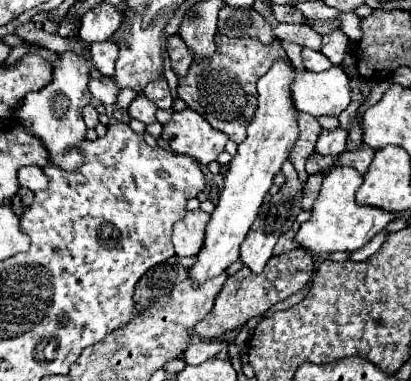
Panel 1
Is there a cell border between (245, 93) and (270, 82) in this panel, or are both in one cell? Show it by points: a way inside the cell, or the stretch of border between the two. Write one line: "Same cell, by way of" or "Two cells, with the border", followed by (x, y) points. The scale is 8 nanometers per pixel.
Two cells, with the border (238, 144), (241, 144), (246, 139), (247, 127), (253, 120), (257, 110), (257, 81), (278, 60), (288, 61)

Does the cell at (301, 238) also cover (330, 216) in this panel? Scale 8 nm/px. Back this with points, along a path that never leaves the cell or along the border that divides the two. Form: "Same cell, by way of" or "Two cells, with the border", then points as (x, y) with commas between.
Same cell, by way of (315, 224)

